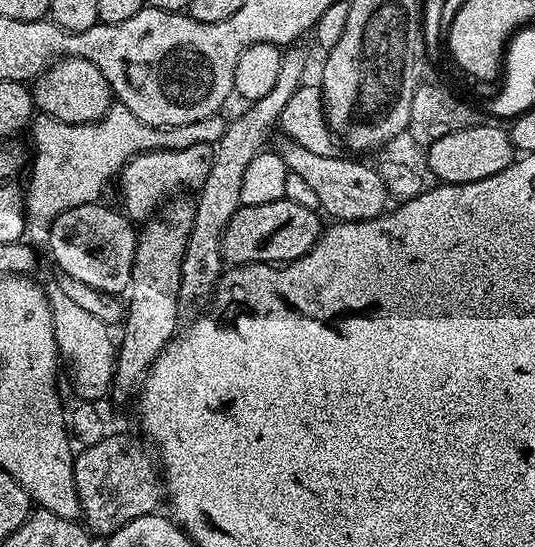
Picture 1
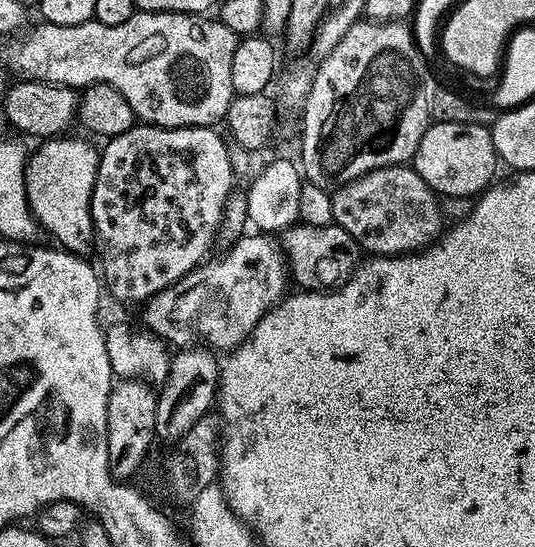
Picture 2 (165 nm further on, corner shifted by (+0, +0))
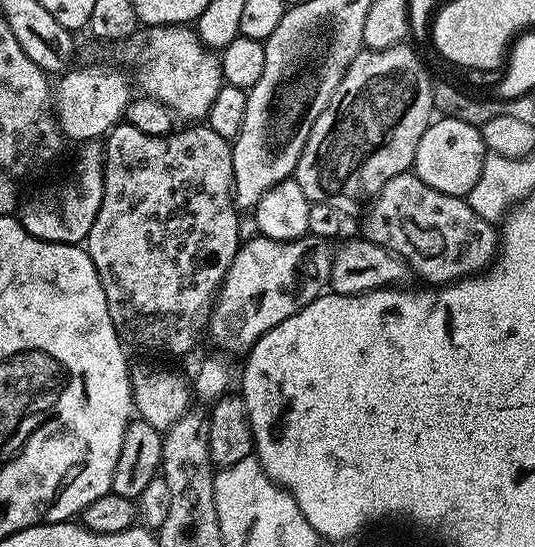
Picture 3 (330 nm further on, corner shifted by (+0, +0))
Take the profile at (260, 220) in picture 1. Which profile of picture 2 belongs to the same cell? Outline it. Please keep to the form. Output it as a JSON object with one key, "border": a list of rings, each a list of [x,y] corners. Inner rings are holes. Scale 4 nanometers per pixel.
{"border":[[[299,222],[282,233],[284,255],[288,257],[288,270],[293,281],[296,280],[304,290],[335,290],[352,277],[362,263],[362,249],[359,242],[342,226],[335,222],[326,226],[310,226]]]}

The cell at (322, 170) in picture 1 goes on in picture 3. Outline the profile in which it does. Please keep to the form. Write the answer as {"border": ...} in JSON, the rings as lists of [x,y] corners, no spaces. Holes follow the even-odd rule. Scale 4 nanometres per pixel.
{"border":[[[412,170],[382,186],[363,220],[363,239],[389,248],[428,286],[447,286],[483,273],[498,256],[497,229],[495,232],[489,221],[474,214],[465,197],[442,194],[442,190],[426,186]]]}

